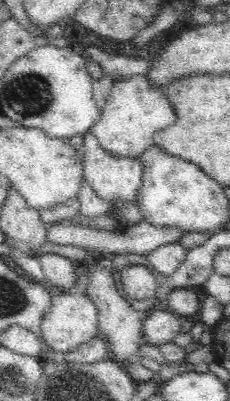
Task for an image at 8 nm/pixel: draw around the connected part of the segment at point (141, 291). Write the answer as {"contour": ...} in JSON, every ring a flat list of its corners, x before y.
{"contour":[[125,263,121,269,121,283,124,294,136,300,144,300,154,296,161,279,144,265]]}

